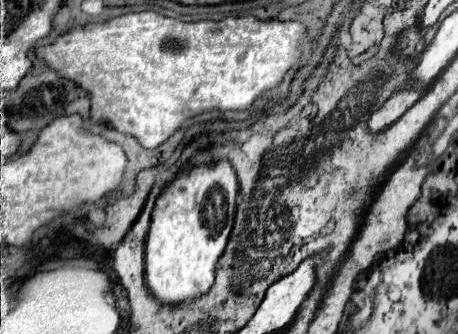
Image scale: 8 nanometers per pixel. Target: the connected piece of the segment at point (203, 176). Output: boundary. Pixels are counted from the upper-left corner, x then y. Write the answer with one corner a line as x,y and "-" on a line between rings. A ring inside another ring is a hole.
228,161
180,173
158,197
146,237
144,285
162,305
184,305
210,291
216,263
228,243
236,213
238,181

